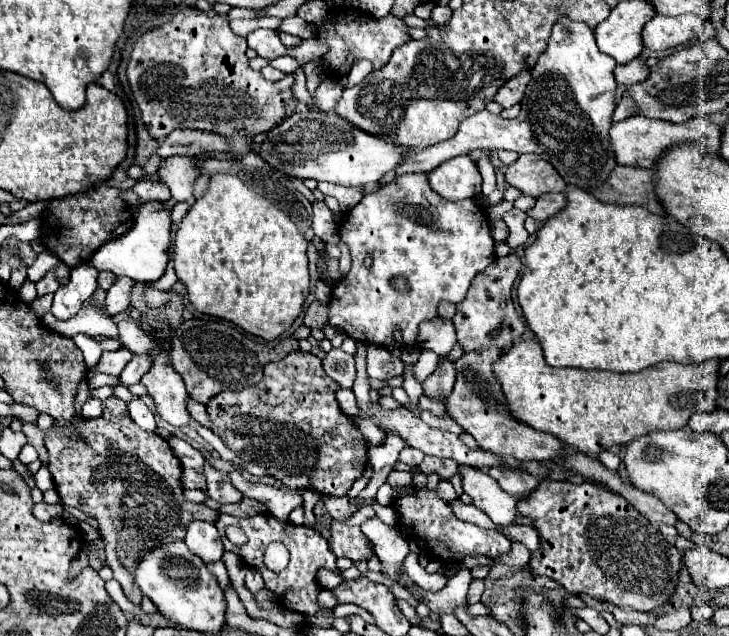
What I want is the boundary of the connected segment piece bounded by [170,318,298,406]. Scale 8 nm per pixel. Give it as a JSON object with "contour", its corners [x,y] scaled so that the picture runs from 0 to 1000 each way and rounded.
{"contour":[[[263,500],[236,522],[233,572],[244,588],[250,588],[261,626],[283,638],[296,619],[307,613],[335,613],[340,607],[354,604],[362,575],[387,566],[401,550],[409,550],[406,531],[365,538],[354,528],[335,522],[318,506],[310,509],[305,503]]]}

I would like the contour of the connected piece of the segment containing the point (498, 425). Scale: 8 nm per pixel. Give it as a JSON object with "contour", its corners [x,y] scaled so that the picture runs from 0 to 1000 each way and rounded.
{"contour":[[[664,547],[661,553],[636,553],[636,560],[631,566],[626,566],[626,607],[620,613],[620,619],[615,623],[615,648],[617,657],[623,657],[642,682],[650,686],[650,692],[656,695],[658,704],[667,704],[672,711],[683,711],[683,717],[700,717],[705,723],[735,723],[735,726],[752,726],[752,723],[763,723],[771,711],[771,695],[754,682],[738,679],[711,660],[705,660],[691,638],[691,619],[686,613],[686,604],[675,585],[675,569],[680,569],[686,563],[689,550],[686,547]]]}

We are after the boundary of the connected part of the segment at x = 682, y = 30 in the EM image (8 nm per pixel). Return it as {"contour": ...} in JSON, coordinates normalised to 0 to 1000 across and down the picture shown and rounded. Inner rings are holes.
{"contour":[[[955,22],[897,25],[881,47],[881,69],[889,79],[905,82],[952,63],[963,50],[963,31]]]}

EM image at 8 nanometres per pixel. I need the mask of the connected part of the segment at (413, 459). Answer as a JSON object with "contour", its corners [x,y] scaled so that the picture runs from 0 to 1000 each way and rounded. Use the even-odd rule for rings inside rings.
{"contour":[[[554,704],[554,708],[549,711],[549,717],[546,717],[549,726],[562,730],[562,733],[573,733],[573,730],[579,726],[579,720],[582,720],[582,714],[579,714],[576,708],[568,708],[568,704]]]}

